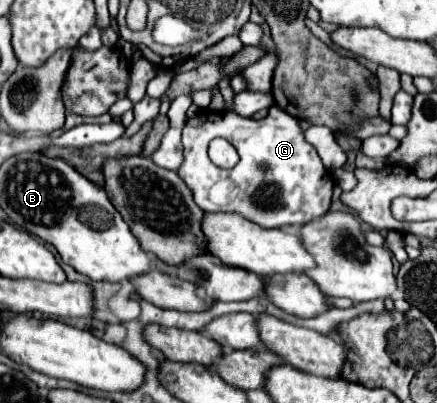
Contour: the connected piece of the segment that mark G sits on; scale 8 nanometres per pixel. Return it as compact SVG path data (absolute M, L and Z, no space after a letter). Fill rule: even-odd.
M272 105L268 117L264 117L260 121L244 119L240 115L234 115L232 111L216 113L210 109L202 109L196 117L186 121L182 143L184 143L184 163L178 169L178 175L188 185L188 189L194 193L194 201L204 211L238 213L238 215L250 219L252 223L258 223L260 227L272 229L272 227L282 227L282 225L308 223L312 219L322 217L330 209L334 181L332 181L328 169L322 165L322 159L316 153L316 149L304 139L300 121L276 105ZM216 137L224 137L236 147L236 151L240 155L240 161L236 167L220 169L210 161L208 143ZM260 165L268 165L268 171L262 171Z

